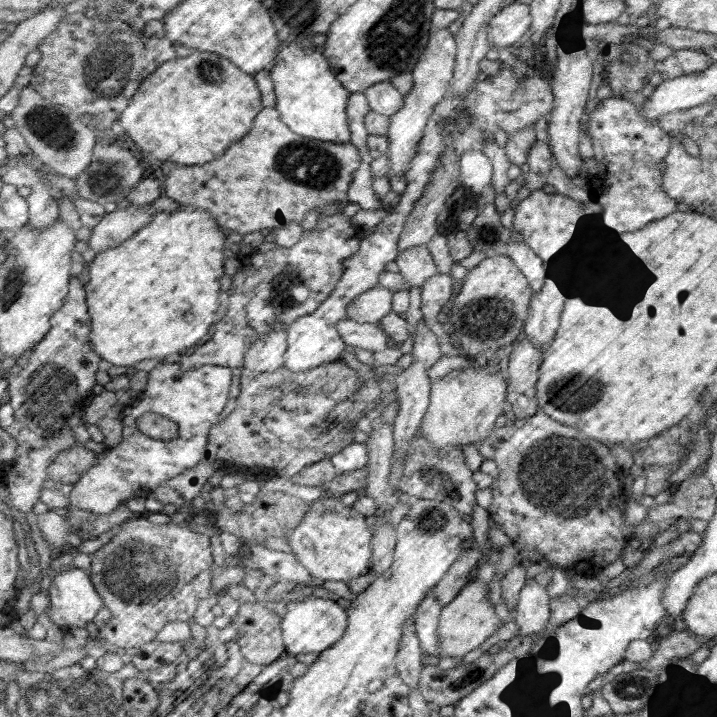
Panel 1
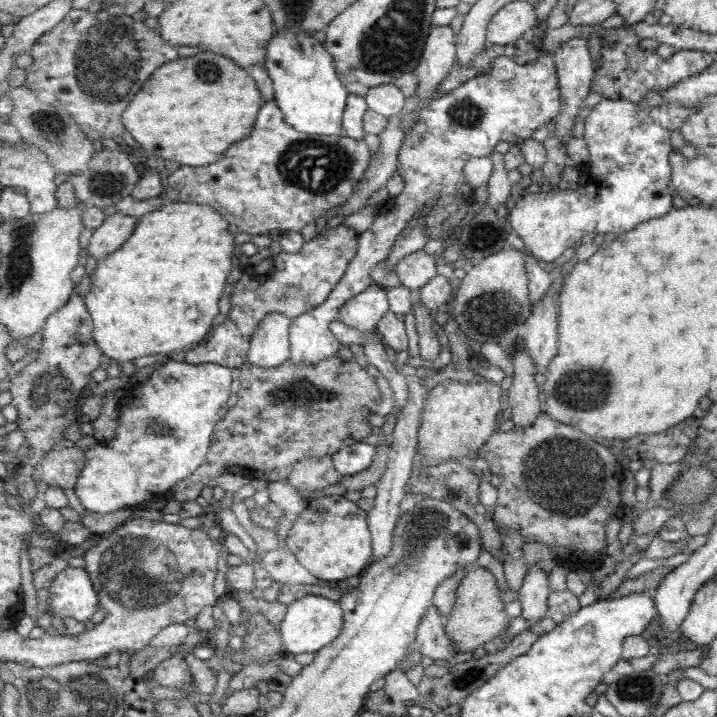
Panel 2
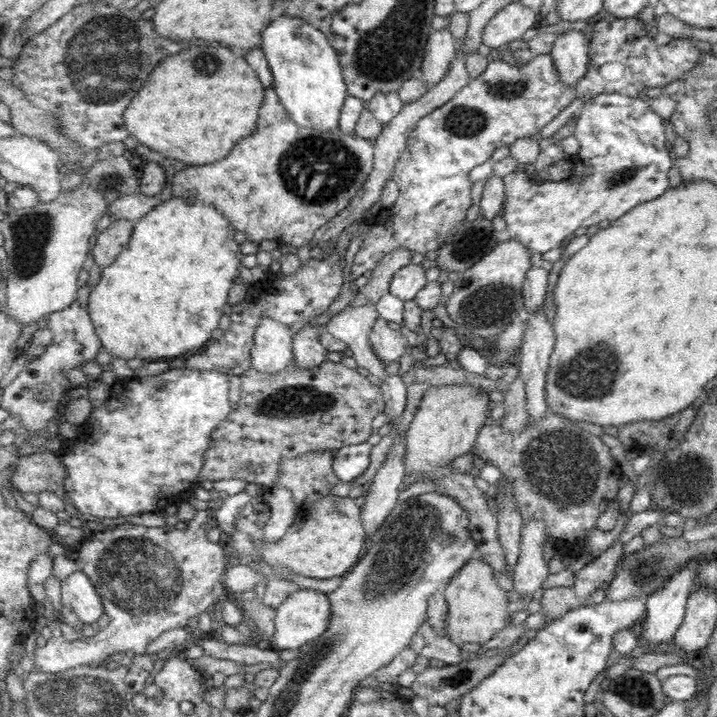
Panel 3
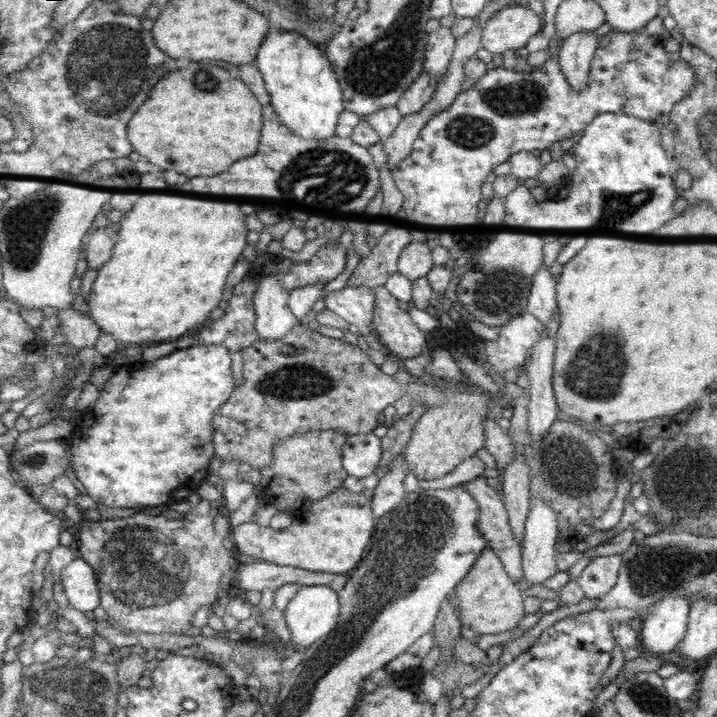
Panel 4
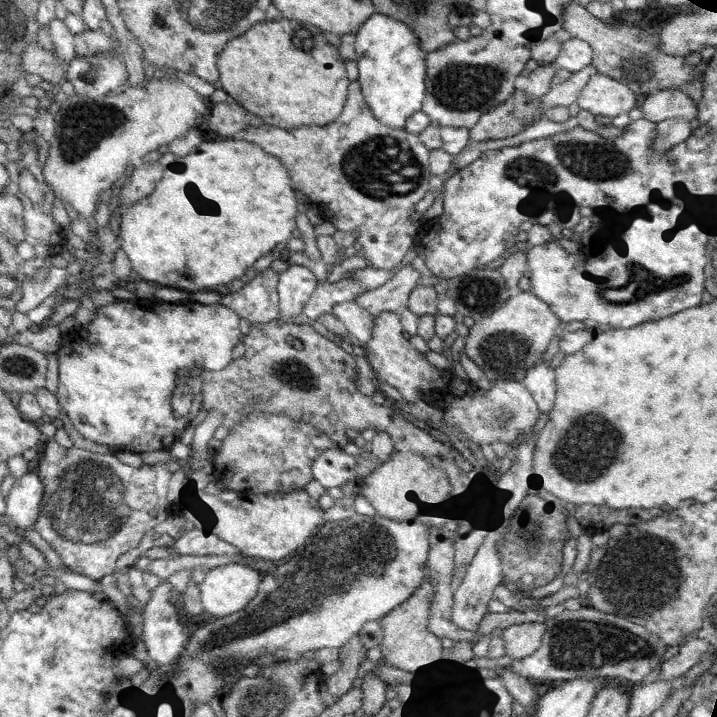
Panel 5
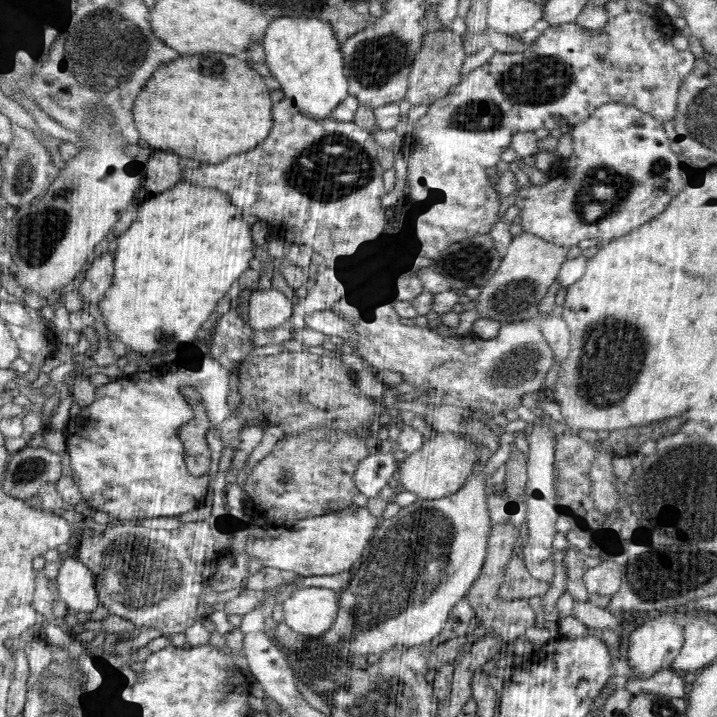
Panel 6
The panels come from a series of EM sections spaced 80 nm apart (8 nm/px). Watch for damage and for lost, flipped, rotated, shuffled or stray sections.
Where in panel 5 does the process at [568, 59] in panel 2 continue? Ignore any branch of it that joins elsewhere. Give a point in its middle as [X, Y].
[674, 132]

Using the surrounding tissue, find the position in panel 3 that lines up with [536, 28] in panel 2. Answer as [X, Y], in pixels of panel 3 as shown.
[532, 30]

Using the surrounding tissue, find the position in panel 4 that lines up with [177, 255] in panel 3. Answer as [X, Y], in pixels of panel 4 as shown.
[175, 238]

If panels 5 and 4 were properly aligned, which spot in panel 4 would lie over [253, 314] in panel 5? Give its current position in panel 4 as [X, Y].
[238, 339]

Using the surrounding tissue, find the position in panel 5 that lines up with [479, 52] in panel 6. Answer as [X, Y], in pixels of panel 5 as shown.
[560, 120]

